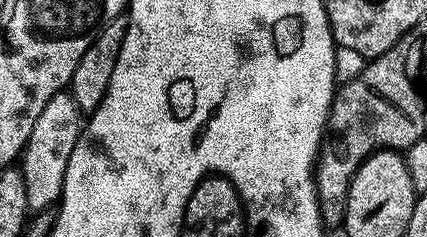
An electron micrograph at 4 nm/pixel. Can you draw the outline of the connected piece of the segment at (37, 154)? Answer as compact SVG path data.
M71 91L54 94L54 98L46 102L42 114L38 114L38 122L34 122L34 130L30 130L28 144L22 153L22 171L26 178L27 200L31 211L44 210L59 201L64 188L66 166L70 162L70 154L74 154L74 146L81 131L82 113Z

